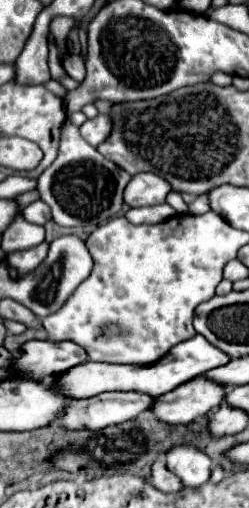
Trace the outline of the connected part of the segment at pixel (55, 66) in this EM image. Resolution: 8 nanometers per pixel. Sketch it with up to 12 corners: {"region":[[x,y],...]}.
{"region":[[50,43],[52,79],[64,75],[58,59],[58,49]]}

